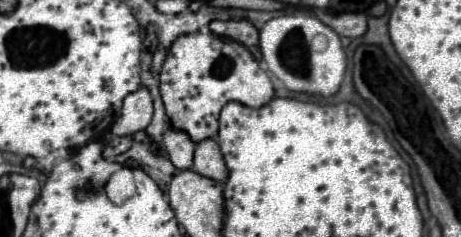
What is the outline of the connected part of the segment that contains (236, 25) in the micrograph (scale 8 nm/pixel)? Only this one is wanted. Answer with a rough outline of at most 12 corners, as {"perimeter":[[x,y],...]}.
{"perimeter":[[248,19],[212,21],[210,31],[260,57],[258,29]]}

